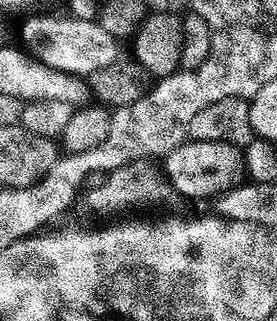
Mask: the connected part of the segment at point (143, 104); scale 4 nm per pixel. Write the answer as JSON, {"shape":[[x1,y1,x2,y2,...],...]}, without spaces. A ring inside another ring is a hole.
{"shape":[[179,69,173,75,157,80,154,88,147,90,141,99,132,101,132,105,119,107,111,114,110,128,105,145,107,152,122,151,123,158,165,157,174,147,180,146,187,138,186,127,208,105,226,99,226,91,234,91,234,87,218,87,218,83,210,83,210,75,198,75,194,79,194,71]]}

